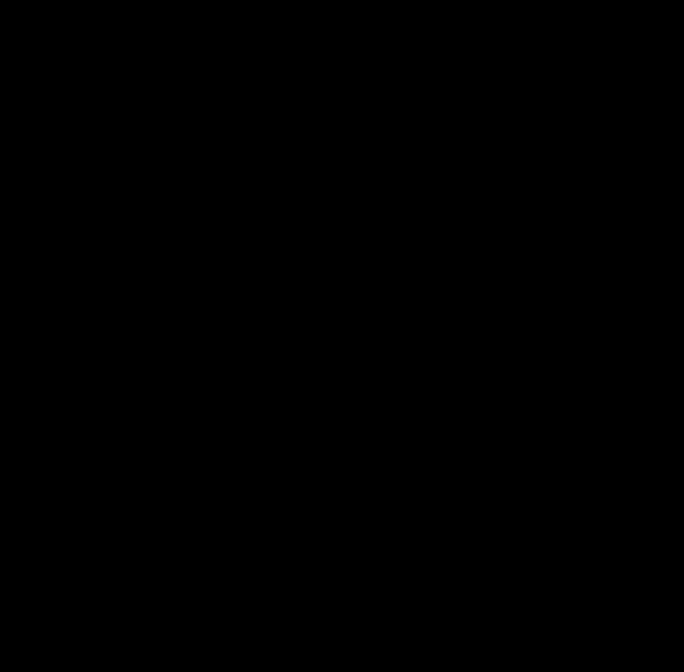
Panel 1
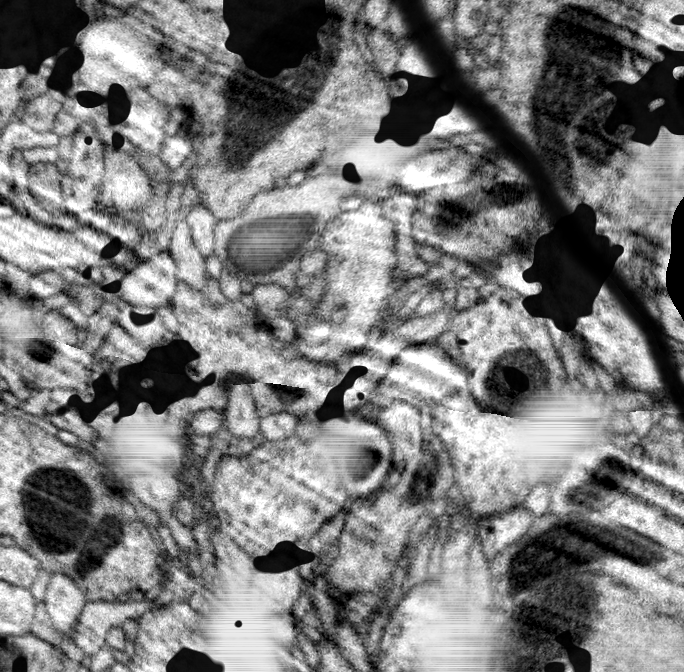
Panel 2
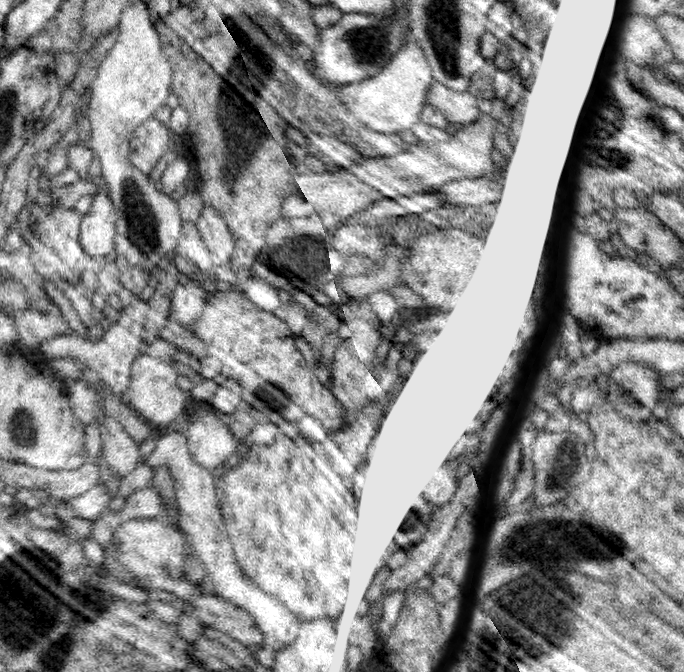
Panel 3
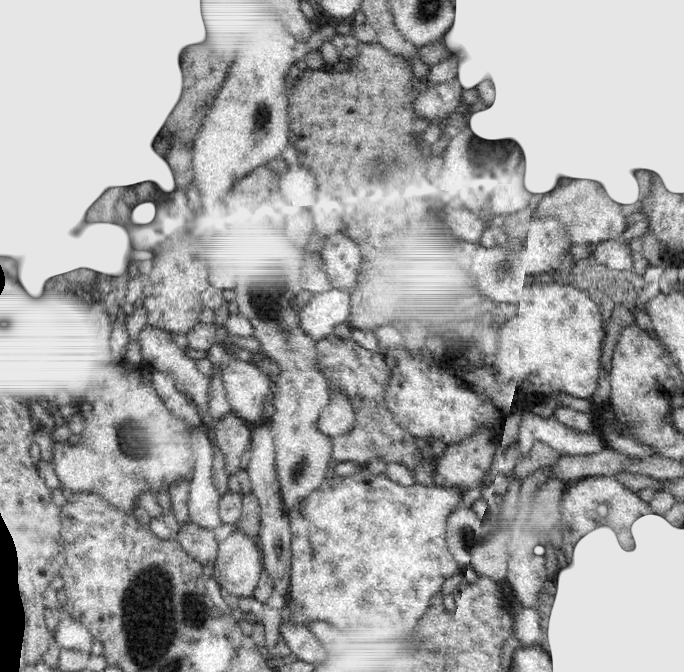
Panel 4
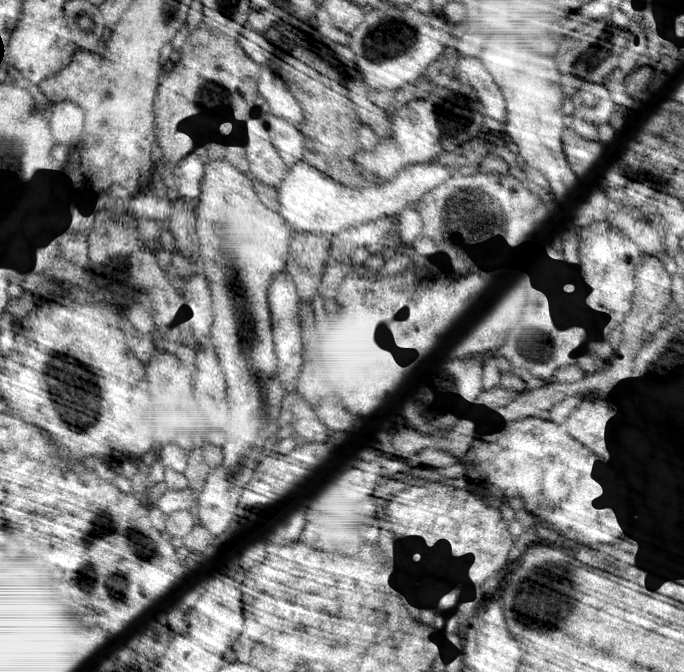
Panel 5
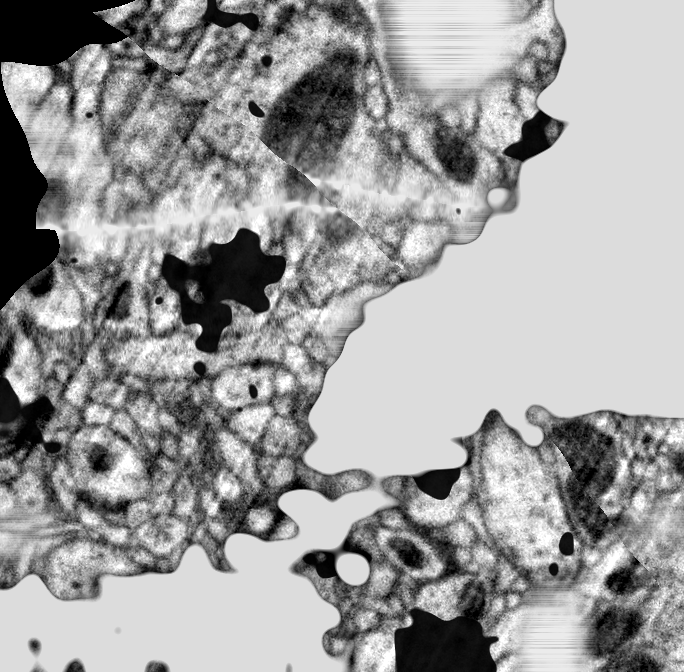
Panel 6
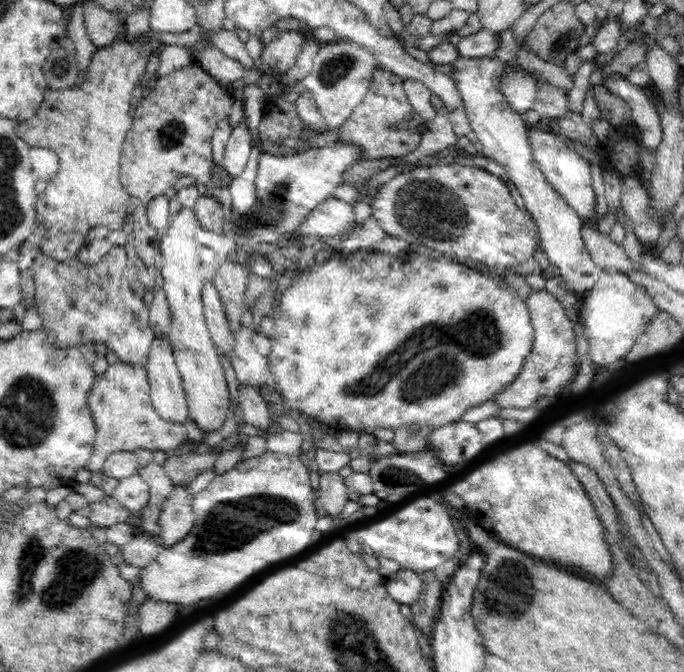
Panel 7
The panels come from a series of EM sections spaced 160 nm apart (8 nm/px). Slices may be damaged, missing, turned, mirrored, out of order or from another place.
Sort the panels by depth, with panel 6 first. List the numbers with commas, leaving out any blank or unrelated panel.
6, 2, 3, 4, 5, 7

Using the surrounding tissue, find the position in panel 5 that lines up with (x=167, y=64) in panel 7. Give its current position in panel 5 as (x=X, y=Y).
(x=189, y=14)

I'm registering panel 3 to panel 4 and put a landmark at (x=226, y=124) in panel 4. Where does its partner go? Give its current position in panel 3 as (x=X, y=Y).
(x=116, y=76)

